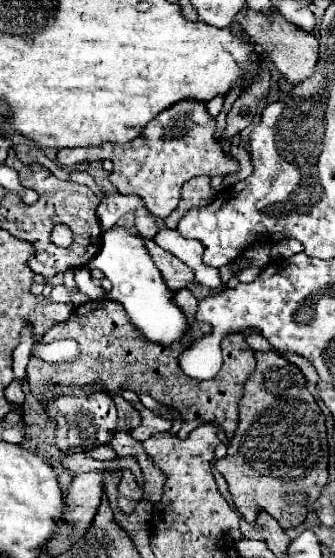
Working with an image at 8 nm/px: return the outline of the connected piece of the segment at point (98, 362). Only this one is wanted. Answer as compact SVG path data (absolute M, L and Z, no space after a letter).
M96 299L96 301L88 301L80 307L76 307L72 317L66 323L54 325L44 335L44 341L52 341L52 339L76 339L78 345L80 345L80 355L72 363L56 363L56 365L48 365L38 357L30 357L26 373L28 373L30 389L36 397L42 397L44 393L48 393L48 389L46 389L48 381L54 381L58 385L86 385L86 383L92 383L92 381L100 381L100 383L106 385L108 393L120 393L120 389L150 391L150 395L156 401L176 401L178 403L178 411L184 417L182 429L178 431L180 437L188 437L188 433L192 429L196 429L198 425L202 425L204 421L218 423L226 431L226 435L232 437L232 433L236 431L236 425L238 425L238 403L242 399L242 385L254 373L254 367L256 367L252 349L244 341L244 335L240 335L240 333L238 335L226 335L224 341L222 341L224 365L218 371L218 375L210 381L190 379L178 367L178 355L180 355L180 351L184 351L186 341L180 339L180 343L174 343L172 347L168 347L168 351L164 351L164 347L156 347L156 343L148 343L148 339L140 339L140 335L136 335L136 327L132 327L132 323L128 323L128 317L124 315L124 309L120 307L120 303L116 303L112 299Z

